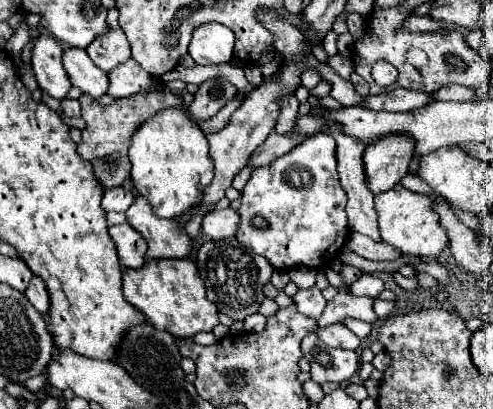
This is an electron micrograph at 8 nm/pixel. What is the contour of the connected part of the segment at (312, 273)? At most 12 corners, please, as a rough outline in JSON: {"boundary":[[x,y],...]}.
{"boundary":[[299,267],[289,277],[299,289],[315,285],[317,271]]}

